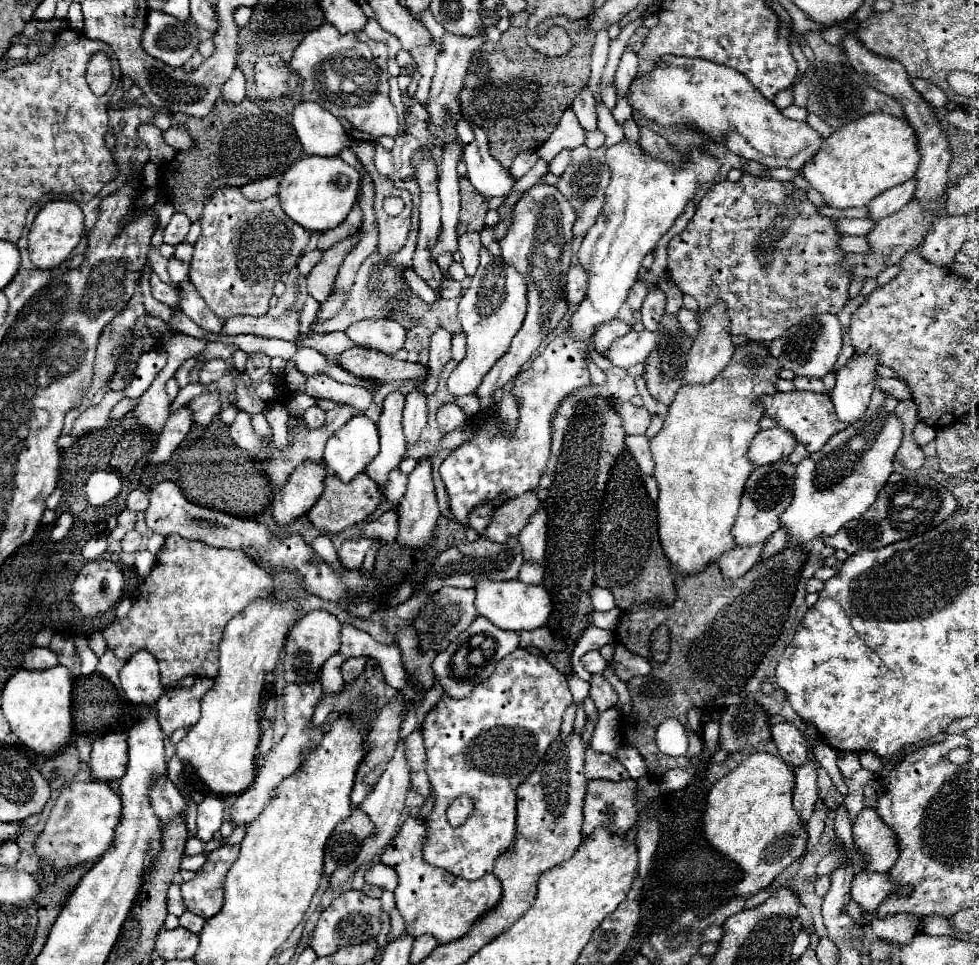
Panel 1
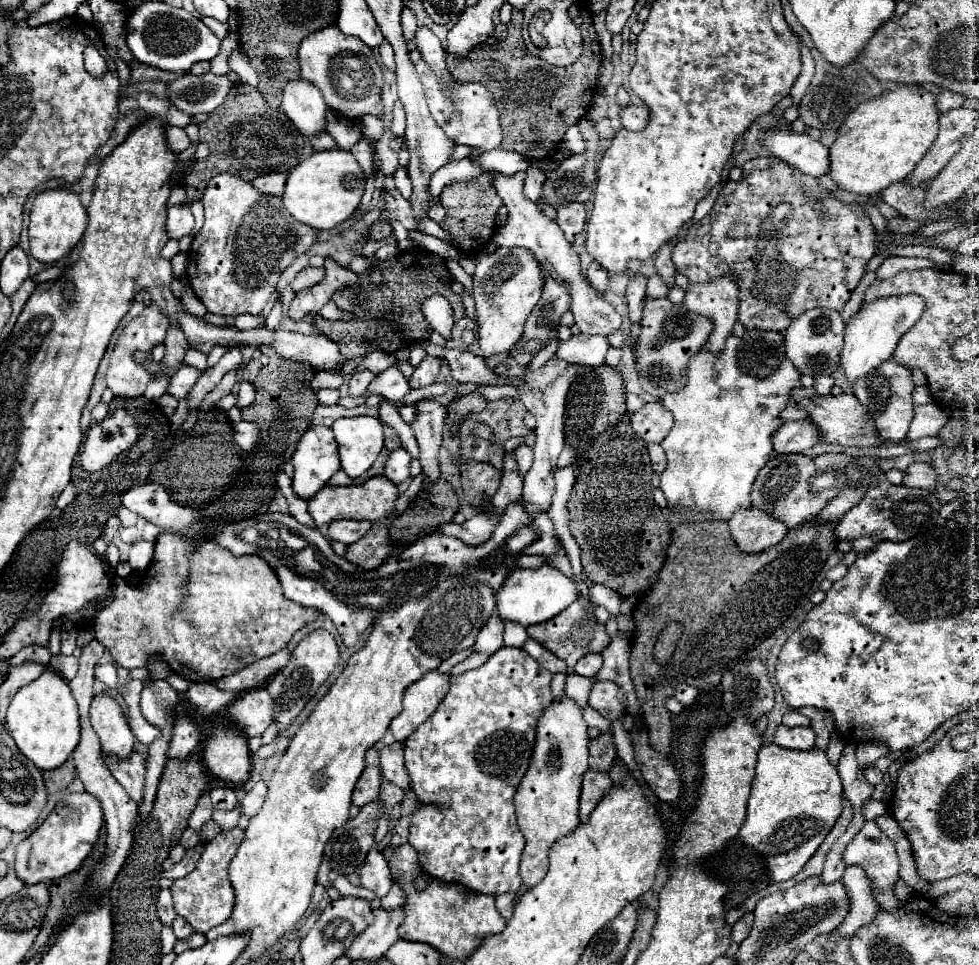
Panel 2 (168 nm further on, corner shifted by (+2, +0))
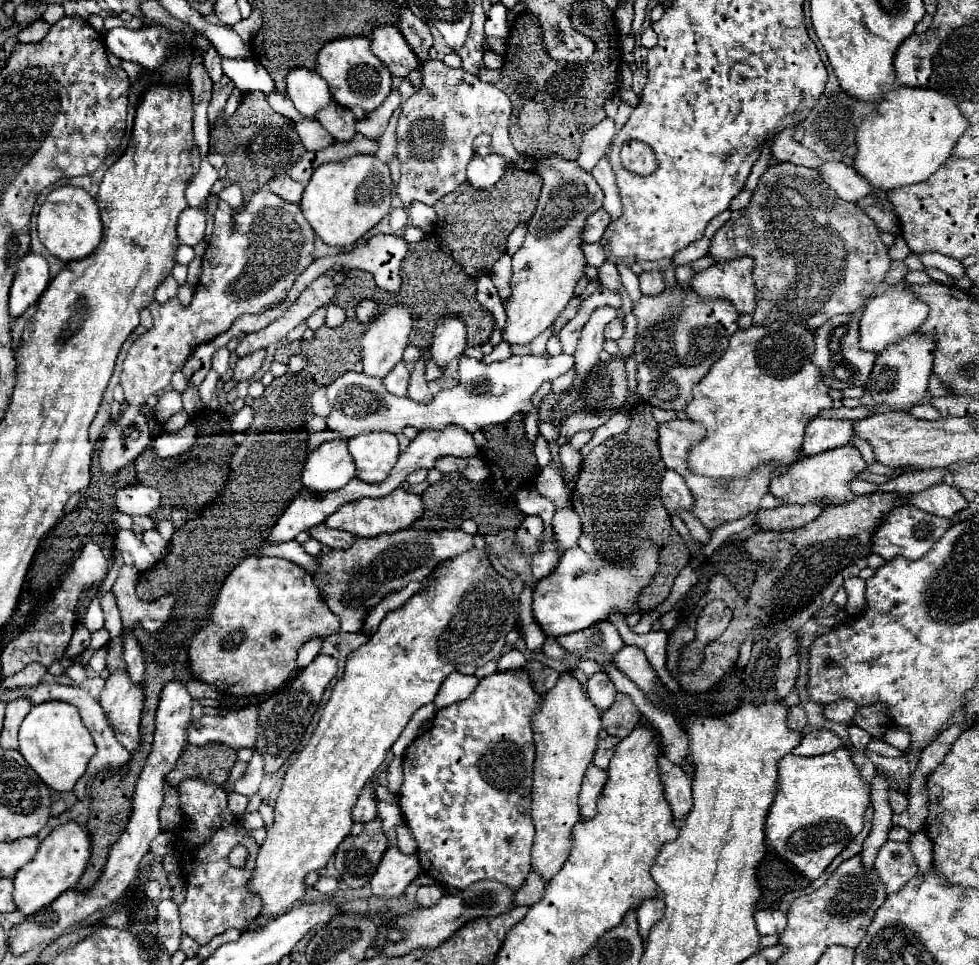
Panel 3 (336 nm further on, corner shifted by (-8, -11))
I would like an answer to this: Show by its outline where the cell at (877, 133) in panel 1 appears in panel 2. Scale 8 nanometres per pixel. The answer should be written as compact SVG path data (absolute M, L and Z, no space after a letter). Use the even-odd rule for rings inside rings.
M897 85L893 89L883 91L879 97L867 99L861 105L857 105L845 123L839 129L837 141L831 145L831 179L837 181L837 185L843 191L853 191L859 195L877 195L887 185L903 181L915 165L921 161L921 157L927 153L931 143L937 137L939 129L939 109L935 105L935 97L925 91L919 85Z

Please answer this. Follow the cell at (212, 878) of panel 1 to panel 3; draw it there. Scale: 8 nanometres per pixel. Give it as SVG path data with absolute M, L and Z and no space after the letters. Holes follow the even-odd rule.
M185 780L179 786L179 796L181 810L189 820L185 826L187 836L177 842L187 882L187 898L179 906L181 930L203 946L229 928L245 928L259 914L259 898L247 890L247 880L253 872L259 844L245 836L245 828L239 820L233 820L233 814L227 808L227 792L223 788L201 780ZM237 844L243 844L249 852L249 858L241 868L229 864L229 852Z

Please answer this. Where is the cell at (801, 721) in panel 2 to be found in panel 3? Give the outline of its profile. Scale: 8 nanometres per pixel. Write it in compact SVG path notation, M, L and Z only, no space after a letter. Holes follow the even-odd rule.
M847 746L813 758L787 754L779 760L777 794L765 822L767 846L793 864L803 878L815 880L861 832L867 808L869 786L859 778Z

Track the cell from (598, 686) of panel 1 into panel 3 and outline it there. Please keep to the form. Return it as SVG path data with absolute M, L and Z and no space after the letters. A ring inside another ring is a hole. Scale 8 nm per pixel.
M617 694L613 706L601 714L603 728L611 736L619 736L619 738L629 736L629 732L639 724L639 720L641 720L641 712L637 712L637 706L625 694Z

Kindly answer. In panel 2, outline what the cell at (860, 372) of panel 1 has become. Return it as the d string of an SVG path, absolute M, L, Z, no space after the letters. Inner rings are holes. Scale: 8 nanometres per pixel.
M913 293L897 297L881 297L861 305L861 309L845 325L845 347L841 353L841 369L845 371L849 385L853 385L859 377L867 375L871 369L879 367L883 361L893 357L899 339L919 321L923 309L925 301Z

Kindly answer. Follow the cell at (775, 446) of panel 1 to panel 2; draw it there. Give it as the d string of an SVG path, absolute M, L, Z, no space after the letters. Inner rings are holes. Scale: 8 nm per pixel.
M785 421L773 437L775 453L803 453L821 441L813 421Z

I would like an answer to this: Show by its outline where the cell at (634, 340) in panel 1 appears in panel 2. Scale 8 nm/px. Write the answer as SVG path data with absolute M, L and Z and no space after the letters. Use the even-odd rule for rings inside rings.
M571 335L567 341L559 341L553 359L567 361L567 363L581 363L599 367L605 363L605 351L609 343L601 335Z

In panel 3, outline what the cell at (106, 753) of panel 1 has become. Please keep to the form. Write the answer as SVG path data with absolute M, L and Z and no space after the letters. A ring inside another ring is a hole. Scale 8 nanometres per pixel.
M117 670L107 678L99 700L117 740L129 750L139 748L139 722L143 710L143 688L133 684L129 674Z

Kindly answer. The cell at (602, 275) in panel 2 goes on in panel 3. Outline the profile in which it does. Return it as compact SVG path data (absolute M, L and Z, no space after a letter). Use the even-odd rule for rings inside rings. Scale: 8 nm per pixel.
M605 262L605 264L601 266L601 270L599 270L599 280L601 280L601 284L603 284L607 290L613 290L613 292L617 292L617 294L623 292L623 290L621 290L621 288L623 288L623 286L621 286L621 276L619 276L615 264Z

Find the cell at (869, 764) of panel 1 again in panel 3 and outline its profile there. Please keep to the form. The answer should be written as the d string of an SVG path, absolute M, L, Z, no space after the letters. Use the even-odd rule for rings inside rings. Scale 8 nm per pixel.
M891 788L891 790L889 790L889 802L891 802L891 808L893 808L895 812L903 812L905 806L907 806L907 796Z

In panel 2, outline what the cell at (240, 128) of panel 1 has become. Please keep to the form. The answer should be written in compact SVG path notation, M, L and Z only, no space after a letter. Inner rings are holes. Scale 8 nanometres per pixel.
M233 85L225 103L199 125L199 135L201 141L207 141L211 147L211 155L207 159L199 159L195 169L183 181L189 201L199 199L211 177L217 173L227 171L243 177L245 181L253 181L259 177L259 173L287 173L303 161L305 137L299 133L299 129L295 129L295 125L291 125L281 109L271 109L267 105L259 87Z

